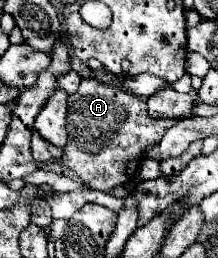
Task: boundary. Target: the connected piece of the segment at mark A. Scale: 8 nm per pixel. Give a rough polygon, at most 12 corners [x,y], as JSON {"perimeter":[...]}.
{"perimeter":[[81,79],[61,163],[91,189],[133,181],[175,119]]}

